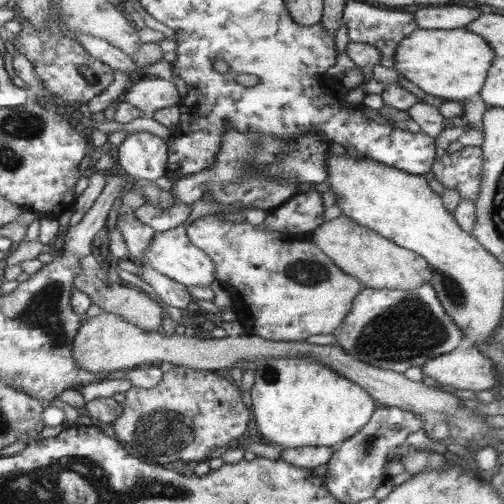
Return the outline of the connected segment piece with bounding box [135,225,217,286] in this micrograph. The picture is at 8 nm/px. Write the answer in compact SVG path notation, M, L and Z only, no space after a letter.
M183 225L177 226L169 231L164 231L161 233L154 233L152 240L149 242L147 251L142 261L135 260L136 262L141 262L141 264L146 264L156 269L158 272L162 273L167 279L172 281L178 281L181 285L186 286L210 286L216 277L217 266L214 265L213 258L210 258L208 253L204 249L198 248L188 237L188 233L185 231Z

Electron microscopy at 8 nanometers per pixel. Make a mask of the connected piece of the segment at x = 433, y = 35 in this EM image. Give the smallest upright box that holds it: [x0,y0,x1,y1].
[395,28,496,101]

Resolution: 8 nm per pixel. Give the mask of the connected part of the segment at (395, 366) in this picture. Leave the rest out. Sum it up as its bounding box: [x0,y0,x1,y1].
[331,283,465,373]

